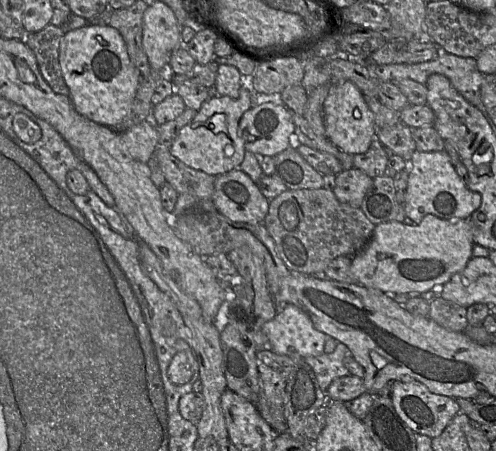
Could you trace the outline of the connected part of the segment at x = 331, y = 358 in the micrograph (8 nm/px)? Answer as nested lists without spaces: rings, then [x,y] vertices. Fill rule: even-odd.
[[[338,342],[332,353],[324,353],[304,359],[313,369],[323,391],[326,392],[335,379],[351,375],[344,365],[344,358],[348,354],[351,354],[349,348],[345,344]]]

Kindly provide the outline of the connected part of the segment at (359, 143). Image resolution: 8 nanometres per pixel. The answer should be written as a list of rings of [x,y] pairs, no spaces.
[[[351,81],[330,83],[329,93],[323,104],[325,134],[341,151],[351,155],[367,152],[377,134],[372,111],[360,89]]]

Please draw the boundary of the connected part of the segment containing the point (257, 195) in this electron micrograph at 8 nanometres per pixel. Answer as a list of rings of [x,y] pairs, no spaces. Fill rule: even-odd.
[[[239,169],[216,177],[212,201],[229,220],[248,224],[263,223],[270,202],[250,176]]]

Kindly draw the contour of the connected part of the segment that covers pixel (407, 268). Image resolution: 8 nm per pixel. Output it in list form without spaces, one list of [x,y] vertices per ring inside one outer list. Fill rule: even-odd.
[[[428,214],[418,224],[385,222],[375,225],[368,244],[351,258],[350,272],[353,281],[364,287],[383,293],[395,292],[420,296],[421,293],[435,291],[447,283],[453,275],[461,273],[473,257],[473,228],[469,219],[445,220]]]

